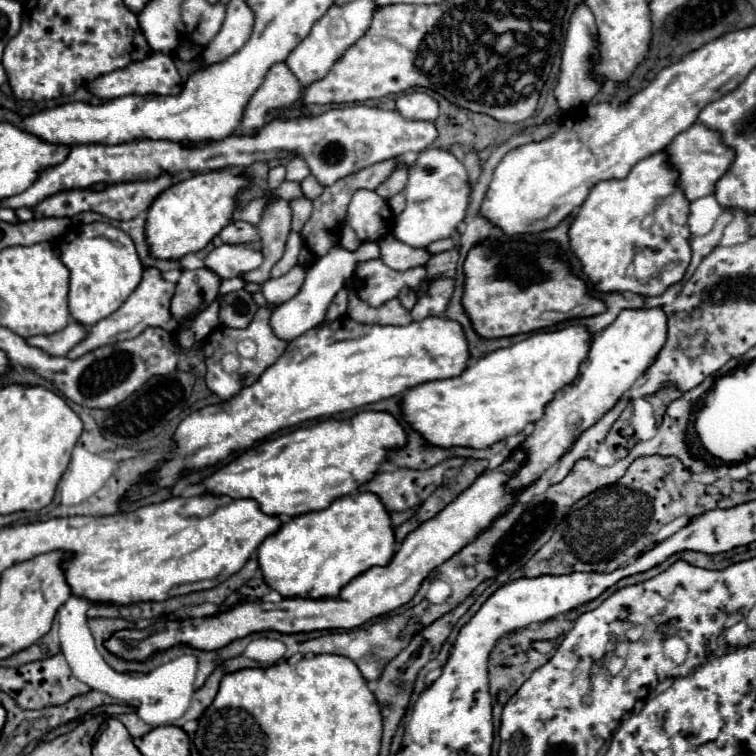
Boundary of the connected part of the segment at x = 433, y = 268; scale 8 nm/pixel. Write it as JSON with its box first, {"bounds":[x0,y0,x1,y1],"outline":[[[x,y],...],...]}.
{"bounds":[426,248,458,278],"outline":[[[456,248],[440,252],[440,254],[432,254],[428,264],[426,264],[428,276],[430,278],[438,278],[438,276],[454,278],[454,274],[456,274],[456,260],[458,260],[458,250]]]}

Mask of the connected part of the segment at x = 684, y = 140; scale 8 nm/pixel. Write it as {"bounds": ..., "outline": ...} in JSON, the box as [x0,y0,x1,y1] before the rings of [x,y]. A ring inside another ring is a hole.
{"bounds":[666,124,734,202],"outline":[[[694,124],[686,132],[678,134],[670,142],[670,146],[666,146],[666,152],[670,154],[672,166],[678,168],[680,172],[680,186],[684,188],[684,194],[690,202],[696,198],[714,194],[716,182],[728,172],[728,168],[734,162],[734,150],[722,142],[720,132],[704,124]]]}

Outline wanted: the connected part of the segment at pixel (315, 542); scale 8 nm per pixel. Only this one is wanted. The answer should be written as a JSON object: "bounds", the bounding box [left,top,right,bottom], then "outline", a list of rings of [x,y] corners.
{"bounds":[258,492,394,598],"outline":[[[372,492],[348,494],[328,508],[296,516],[258,548],[258,564],[268,586],[284,598],[338,598],[340,590],[372,566],[386,566],[394,556],[394,530],[380,498]]]}

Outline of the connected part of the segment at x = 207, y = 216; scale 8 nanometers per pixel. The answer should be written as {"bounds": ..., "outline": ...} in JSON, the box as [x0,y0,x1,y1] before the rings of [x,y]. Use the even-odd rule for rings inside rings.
{"bounds":[144,170,250,260],"outline":[[[230,170],[196,174],[172,184],[152,202],[148,210],[144,234],[150,256],[156,260],[178,260],[202,250],[232,220],[238,190],[248,184],[250,178],[246,174],[234,174]]]}

